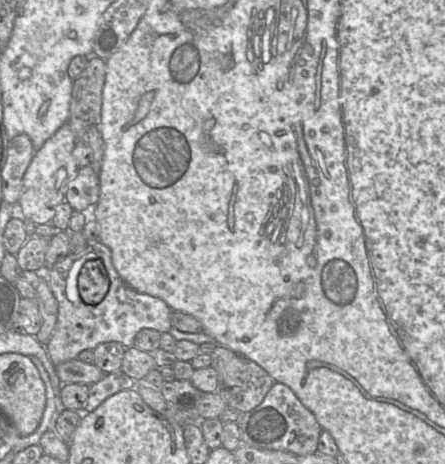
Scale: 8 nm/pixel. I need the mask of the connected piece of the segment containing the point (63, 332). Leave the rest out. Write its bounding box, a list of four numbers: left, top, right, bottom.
[41,241,173,366]

